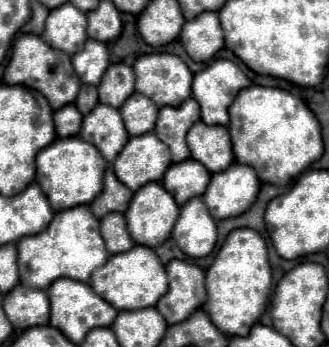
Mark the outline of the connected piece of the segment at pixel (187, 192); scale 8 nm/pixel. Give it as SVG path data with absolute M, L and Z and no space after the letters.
M185 159L169 167L163 177L163 187L175 197L179 205L183 205L191 197L203 195L205 187L209 185L209 179L211 173L201 163L197 163L195 159Z

